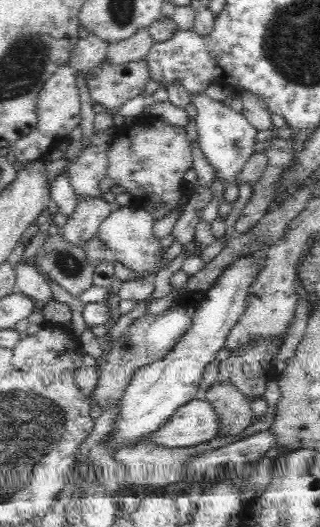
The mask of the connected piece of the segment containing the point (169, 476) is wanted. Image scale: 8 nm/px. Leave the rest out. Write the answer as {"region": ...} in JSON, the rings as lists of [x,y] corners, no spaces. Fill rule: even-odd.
{"region":[[[275,408],[268,409],[261,420],[257,422],[251,422],[245,430],[239,432],[239,434],[233,434],[233,436],[223,436],[223,438],[213,438],[208,442],[199,444],[197,446],[187,446],[187,448],[163,448],[157,444],[144,441],[142,444],[133,446],[123,446],[123,448],[117,448],[113,454],[115,461],[124,462],[129,465],[133,470],[133,481],[139,486],[166,486],[167,484],[173,484],[175,482],[183,481],[183,468],[192,459],[197,459],[204,453],[211,453],[215,450],[230,446],[239,439],[245,439],[252,435],[258,434],[263,431],[270,431],[271,425],[274,424],[275,420]]]}

